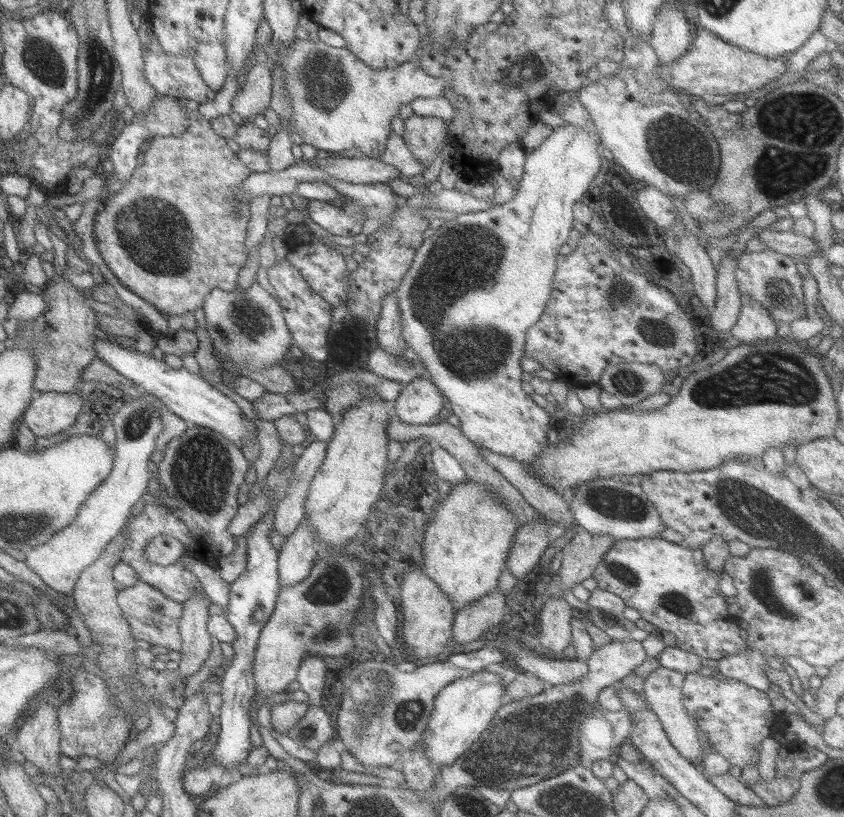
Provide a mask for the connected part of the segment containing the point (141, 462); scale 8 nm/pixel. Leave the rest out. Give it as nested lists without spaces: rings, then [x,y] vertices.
[[[139,390],[138,393],[141,394],[139,398],[135,395],[133,400],[123,404],[113,414],[113,418],[111,418],[116,443],[114,444],[114,457],[109,474],[93,492],[89,493],[89,496],[86,496],[75,518],[67,526],[53,534],[47,542],[33,546],[25,553],[24,563],[27,565],[27,568],[34,572],[45,586],[49,586],[51,590],[60,592],[62,595],[67,596],[70,594],[80,572],[97,559],[110,540],[120,533],[126,520],[131,515],[131,506],[141,498],[145,488],[147,488],[147,482],[150,479],[150,470],[148,469],[149,456],[155,450],[155,439],[163,430],[162,424],[159,422],[159,409],[163,407],[163,404],[151,396],[151,394],[145,394],[142,390]]]

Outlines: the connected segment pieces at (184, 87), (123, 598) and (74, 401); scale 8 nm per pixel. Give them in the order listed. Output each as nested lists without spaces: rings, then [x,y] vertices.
[[[151,31],[149,42],[142,50],[143,77],[147,84],[159,95],[172,95],[176,99],[183,99],[192,106],[210,101],[214,92],[204,84],[203,79],[199,78],[197,68],[193,66],[193,59],[187,55],[167,55],[159,46],[154,32]]]
[[[137,581],[133,586],[127,586],[116,594],[117,606],[127,621],[131,636],[135,640],[143,640],[151,646],[161,646],[168,651],[177,652],[180,647],[178,620],[181,616],[182,604],[165,598],[158,590],[144,582]]]
[[[79,392],[34,394],[19,421],[36,437],[53,438],[75,422],[83,400]]]

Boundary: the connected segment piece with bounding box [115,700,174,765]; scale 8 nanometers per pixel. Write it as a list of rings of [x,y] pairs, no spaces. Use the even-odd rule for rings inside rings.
[[[142,700],[148,712],[149,725],[142,731],[133,732],[133,736],[120,748],[116,754],[117,764],[127,764],[145,749],[161,746],[173,735],[174,724],[167,721],[161,711],[153,707],[153,701]]]

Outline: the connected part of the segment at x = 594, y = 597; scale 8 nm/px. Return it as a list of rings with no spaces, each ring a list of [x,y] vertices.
[[[595,587],[585,603],[589,606],[589,609],[584,611],[589,620],[611,641],[631,639],[641,642],[650,636],[647,630],[641,630],[635,623],[623,617],[624,602],[618,596]]]

